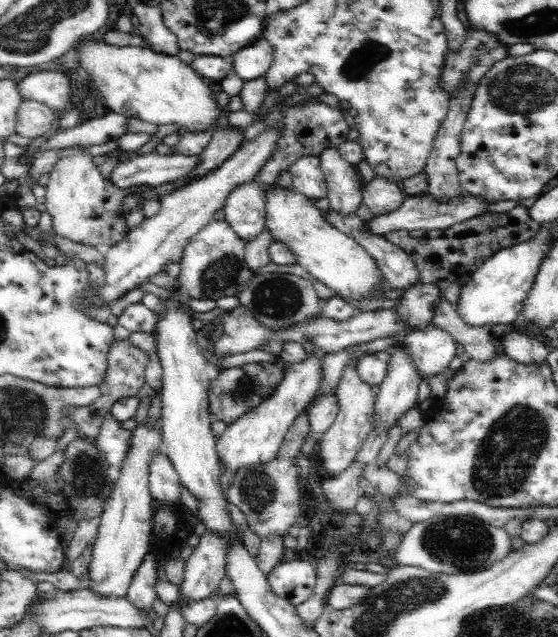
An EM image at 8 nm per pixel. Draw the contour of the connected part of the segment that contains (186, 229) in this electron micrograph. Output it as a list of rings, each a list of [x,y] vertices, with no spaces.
[[[278,128],[265,130],[243,148],[234,152],[213,172],[208,172],[205,176],[170,193],[160,195],[158,197],[161,205],[160,213],[146,218],[140,226],[132,228],[128,233],[128,239],[124,239],[124,243],[118,243],[106,253],[106,265],[104,265],[106,285],[96,291],[100,298],[110,305],[112,301],[134,290],[135,286],[148,282],[150,277],[163,271],[167,264],[180,262],[184,247],[194,234],[213,221],[214,213],[223,207],[224,199],[230,193],[230,189],[240,183],[254,180],[256,169],[260,169],[268,153],[274,149],[276,137],[278,137]]]

